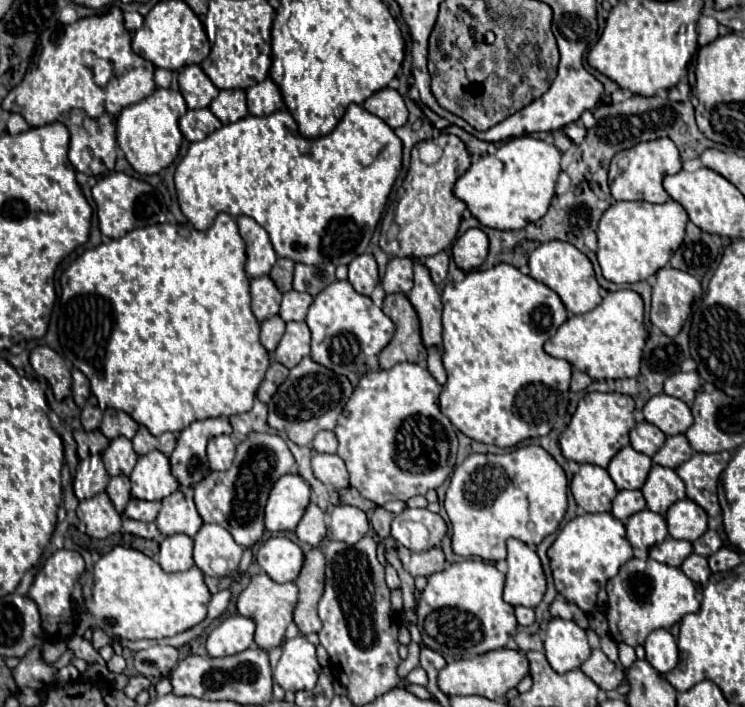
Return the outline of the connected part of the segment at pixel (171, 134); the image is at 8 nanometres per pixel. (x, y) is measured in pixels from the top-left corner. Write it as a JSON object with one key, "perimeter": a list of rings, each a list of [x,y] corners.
{"perimeter":[[[158,87],[150,97],[128,105],[122,109],[118,121],[116,121],[116,135],[118,145],[124,151],[128,163],[144,175],[154,175],[160,169],[174,163],[178,157],[180,145],[182,145],[182,133],[178,129],[178,119],[188,111],[186,101],[180,91],[162,89]]]}

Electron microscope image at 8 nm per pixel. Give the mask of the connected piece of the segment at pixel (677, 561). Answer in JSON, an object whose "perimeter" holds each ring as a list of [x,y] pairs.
{"perimeter":[[[668,537],[660,545],[650,549],[650,557],[658,563],[670,565],[670,567],[680,567],[682,561],[692,553],[692,543],[690,541],[678,541]]]}

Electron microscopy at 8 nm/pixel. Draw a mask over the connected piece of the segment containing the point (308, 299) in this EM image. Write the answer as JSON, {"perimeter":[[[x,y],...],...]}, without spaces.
{"perimeter":[[[288,291],[282,297],[282,305],[280,305],[280,317],[288,323],[288,321],[304,321],[308,307],[312,303],[312,295],[308,293],[300,293],[300,291]]]}

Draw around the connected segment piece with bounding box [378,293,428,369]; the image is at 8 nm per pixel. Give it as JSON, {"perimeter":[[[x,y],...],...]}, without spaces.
{"perimeter":[[[402,293],[386,295],[382,311],[394,321],[396,333],[392,341],[378,353],[380,369],[390,369],[396,363],[418,363],[422,351],[422,363],[426,361],[426,349],[420,345],[420,323],[414,307],[410,305],[408,297]]]}

